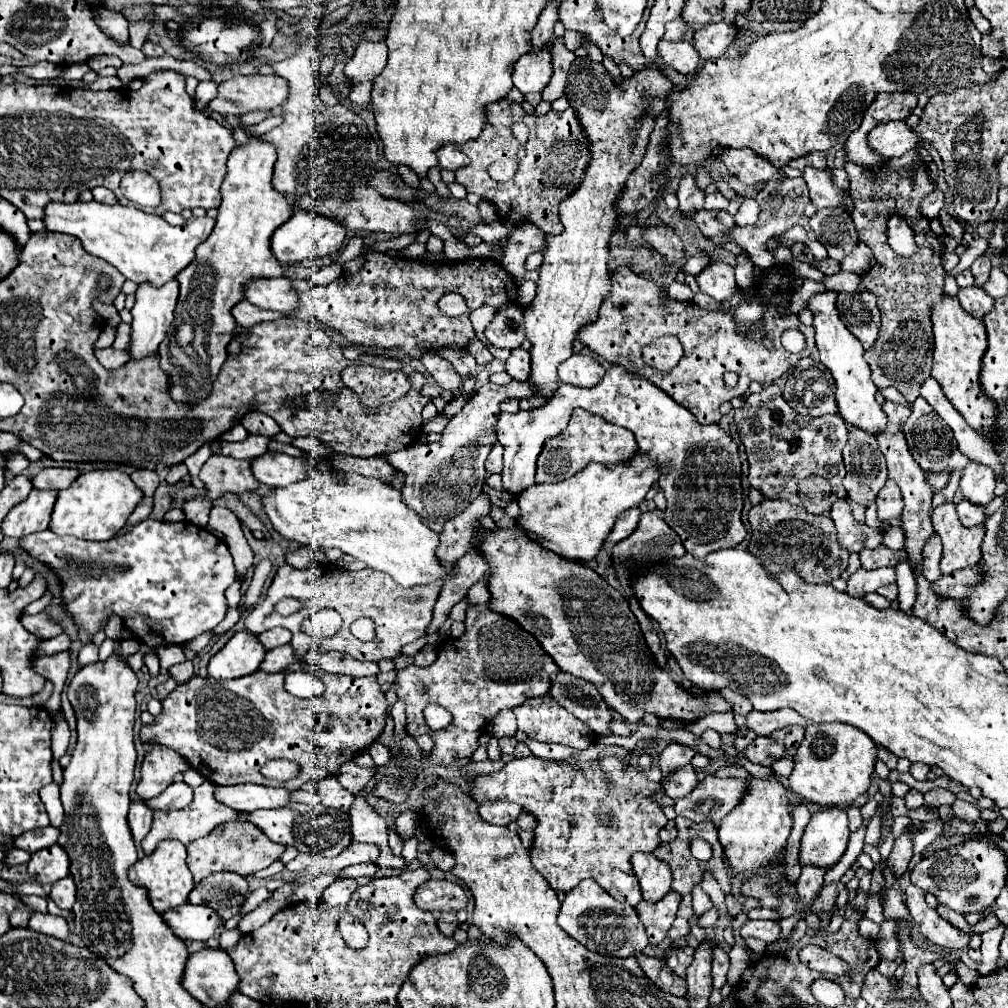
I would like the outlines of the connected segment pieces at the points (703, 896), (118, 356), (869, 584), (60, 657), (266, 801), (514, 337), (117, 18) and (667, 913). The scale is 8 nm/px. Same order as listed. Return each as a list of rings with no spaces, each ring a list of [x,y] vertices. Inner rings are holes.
[[[695,885],[692,890],[692,906],[697,915],[702,915],[705,911],[713,908],[713,903],[708,895],[702,890],[700,885]]]
[[[112,346],[104,350],[96,350],[96,358],[106,370],[116,370],[126,364],[126,354],[122,354],[122,350],[116,350]]]
[[[860,568],[850,576],[846,592],[854,598],[864,598],[864,594],[876,592],[880,586],[886,586],[892,582],[896,582],[894,568],[874,568],[874,570]]]
[[[64,650],[64,652],[52,654],[52,656],[36,658],[34,670],[40,672],[44,678],[48,678],[54,684],[52,694],[58,698],[62,694],[62,686],[64,686],[64,680],[68,676],[68,670],[70,670],[70,652]]]
[[[246,782],[246,784],[236,784],[236,786],[216,786],[214,796],[218,798],[218,802],[222,802],[234,810],[254,812],[260,808],[288,806],[292,790]]]
[[[510,306],[502,312],[496,312],[494,320],[484,330],[488,342],[494,344],[496,348],[508,348],[508,350],[520,348],[522,340],[526,338],[526,330],[520,316],[522,310],[518,306]]]
[[[98,6],[94,10],[94,20],[102,30],[106,30],[106,34],[110,34],[118,40],[128,38],[128,20],[120,12],[110,12],[110,10]]]
[[[670,890],[666,894],[666,898],[662,898],[660,902],[654,902],[654,904],[640,902],[638,904],[636,912],[642,918],[648,940],[652,944],[660,944],[666,938],[666,934],[668,934],[668,930],[676,918],[680,902],[682,902],[680,894],[674,894],[674,890]]]

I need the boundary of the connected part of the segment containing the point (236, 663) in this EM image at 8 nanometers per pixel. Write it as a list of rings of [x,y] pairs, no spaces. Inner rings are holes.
[[[236,632],[228,644],[210,658],[208,676],[214,680],[232,680],[256,672],[266,656],[266,648],[250,632]]]

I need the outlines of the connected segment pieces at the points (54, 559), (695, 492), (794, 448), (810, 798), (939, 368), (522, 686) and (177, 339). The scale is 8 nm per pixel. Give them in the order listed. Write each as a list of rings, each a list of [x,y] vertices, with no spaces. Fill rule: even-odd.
[[[144,520],[126,534],[118,534],[108,542],[88,542],[70,536],[58,536],[52,530],[42,530],[22,538],[22,548],[32,556],[46,562],[64,584],[64,602],[68,612],[76,618],[78,628],[96,634],[106,624],[110,614],[118,614],[122,622],[136,632],[138,640],[148,646],[160,646],[160,638],[166,644],[186,644],[196,636],[212,630],[226,614],[224,590],[234,582],[235,566],[224,541],[216,534],[192,522],[158,522]]]
[[[612,364],[594,388],[562,384],[540,408],[520,410],[516,414],[500,412],[496,434],[504,446],[502,482],[506,492],[518,496],[536,484],[536,458],[544,440],[560,434],[568,426],[574,408],[584,408],[602,416],[606,422],[634,432],[640,452],[646,452],[662,472],[658,484],[668,502],[664,520],[680,536],[688,554],[704,560],[710,552],[734,548],[746,538],[746,528],[740,522],[742,464],[732,436],[718,424],[698,424],[690,410],[674,402],[650,380],[630,374],[620,364]]]
[[[770,384],[760,394],[750,394],[746,398],[746,404],[734,412],[734,422],[748,454],[748,482],[752,488],[760,490],[764,498],[788,500],[790,504],[804,506],[814,514],[826,514],[836,500],[846,500],[846,488],[842,486],[842,480],[846,476],[842,450],[848,442],[848,428],[838,414],[820,418],[814,418],[810,414],[802,416],[788,406],[788,402],[782,398],[782,390],[776,384]]]
[[[808,724],[802,744],[798,746],[794,770],[788,776],[788,786],[802,800],[824,808],[844,806],[864,794],[870,786],[878,748],[862,730],[848,724]]]
[[[944,296],[932,308],[932,330],[934,330],[934,368],[932,376],[942,386],[950,404],[964,416],[964,420],[986,440],[996,442],[996,420],[998,404],[986,396],[980,384],[982,358],[988,348],[988,336],[984,324],[960,308],[956,298]]]
[[[472,604],[466,610],[466,630],[460,638],[444,638],[440,640],[438,648],[438,658],[430,666],[406,666],[396,672],[396,694],[398,698],[406,704],[406,730],[410,736],[430,736],[434,740],[434,748],[428,754],[430,764],[452,764],[460,760],[462,756],[472,756],[472,752],[478,748],[478,736],[482,734],[484,726],[488,726],[498,712],[502,710],[512,710],[516,706],[522,706],[522,702],[536,698],[536,696],[546,696],[550,692],[550,676],[558,674],[560,668],[552,660],[548,652],[542,650],[540,642],[520,628],[520,624],[508,616],[502,616],[494,610],[490,610],[490,604]],[[428,704],[440,704],[444,706],[452,716],[454,722],[438,732],[432,732],[426,722],[424,722],[424,708]]]
[[[248,134],[248,142],[236,146],[228,156],[228,172],[222,180],[222,204],[218,208],[216,226],[206,242],[198,246],[194,262],[182,270],[176,280],[180,284],[180,298],[176,306],[174,326],[170,326],[170,334],[166,334],[158,356],[160,368],[170,378],[170,396],[176,402],[188,402],[196,406],[200,400],[210,396],[212,384],[218,378],[222,364],[228,360],[226,346],[236,334],[236,320],[232,316],[232,308],[244,300],[244,286],[258,278],[278,278],[288,276],[288,266],[280,264],[270,252],[270,238],[278,226],[282,226],[292,216],[292,206],[284,194],[278,194],[272,186],[272,170],[278,158],[278,150],[272,142],[266,142],[262,134]]]

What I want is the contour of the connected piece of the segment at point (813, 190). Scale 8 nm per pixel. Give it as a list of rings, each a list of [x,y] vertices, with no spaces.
[[[806,166],[802,178],[804,178],[806,184],[808,184],[810,200],[816,204],[816,208],[838,206],[838,204],[842,204],[846,198],[848,198],[846,204],[852,204],[852,202],[850,202],[850,196],[848,196],[846,192],[834,188],[830,176],[828,176],[824,170],[818,170],[818,168],[812,168],[812,166]]]

